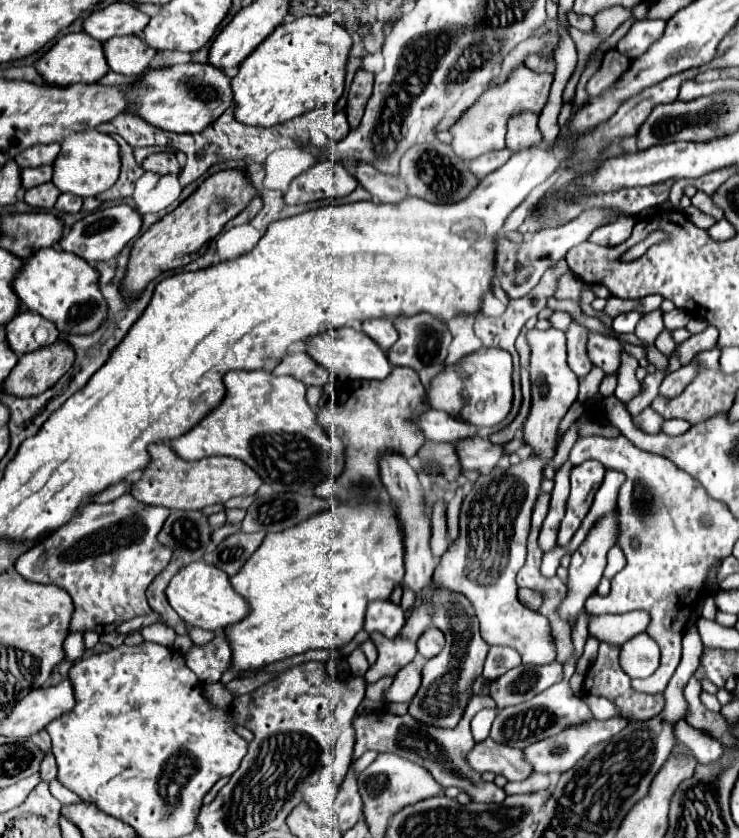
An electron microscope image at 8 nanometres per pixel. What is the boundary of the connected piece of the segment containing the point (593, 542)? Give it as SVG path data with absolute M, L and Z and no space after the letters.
M617 512L611 518L603 518L603 522L599 522L599 526L595 526L595 530L591 530L591 534L585 538L585 542L579 546L579 554L571 556L571 564L567 568L569 576L567 576L567 592L557 608L559 616L563 622L571 622L573 618L579 616L579 612L585 606L585 600L595 594L601 578L603 578L603 568L605 568L605 556L609 552L611 546L615 546L617 542Z

